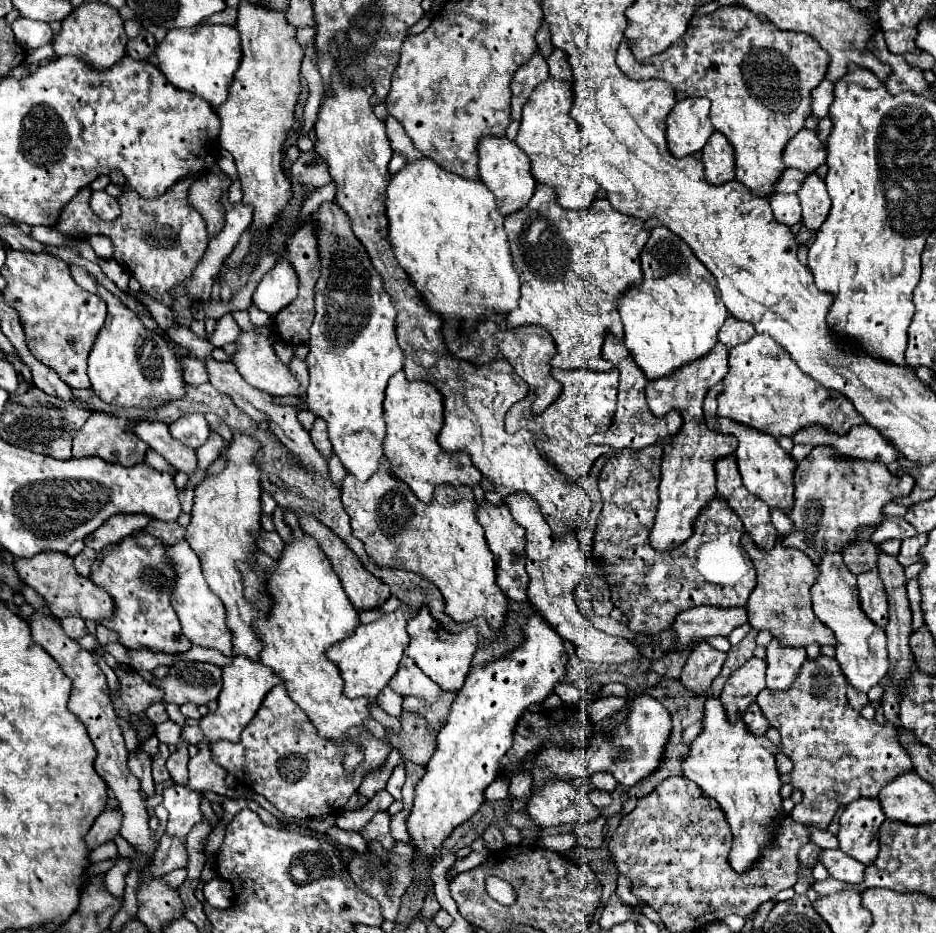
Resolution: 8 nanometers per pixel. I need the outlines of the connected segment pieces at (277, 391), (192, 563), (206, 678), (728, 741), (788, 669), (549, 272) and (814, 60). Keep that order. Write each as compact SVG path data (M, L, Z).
M241 332L239 350L233 354L233 362L239 374L257 390L275 396L301 396L299 380L289 372L289 366L277 358L267 338Z
M183 540L183 542L175 544L175 546L169 546L169 558L177 566L177 582L175 582L177 590L173 590L171 604L173 604L173 608L175 608L177 616L179 616L179 622L183 626L183 634L193 644L213 648L213 650L219 650L225 656L231 656L233 644L231 644L231 630L227 628L227 622L225 622L225 606L209 590L209 584L205 582L201 562L199 562L197 554L193 554L189 544Z
M175 662L171 666L171 672L163 678L157 678L145 670L139 670L139 674L165 692L165 704L177 706L185 702L191 702L195 706L207 704L219 696L223 684L221 668L207 662Z
M719 698L705 700L705 712L701 718L703 730L691 742L687 756L681 760L683 776L693 780L703 794L715 798L731 826L733 848L729 852L729 864L737 872L745 872L759 856L761 846L771 840L769 822L781 812L781 780L775 766L773 746L765 736L749 734L741 716L735 722L727 720L725 708Z
M775 638L767 646L767 686L771 690L787 690L793 680L797 678L797 672L801 664L805 662L807 654L805 648L789 650L789 646L781 646Z
M539 184L529 204L509 216L505 216L505 232L509 236L515 268L521 276L521 298L519 306L509 312L507 326L537 324L543 326L557 344L557 354L551 366L557 368L589 368L589 370L611 370L613 364L601 358L601 346L607 332L613 330L617 316L617 296L633 282L643 280L639 266L639 254L649 238L645 222L641 218L629 218L611 208L607 198L597 198L585 212L565 210L557 202L557 192L551 186Z
M719 6L711 14L693 16L683 38L673 42L669 50L647 60L637 60L629 42L621 42L617 50L617 66L631 80L657 78L669 82L675 92L685 96L705 96L711 100L711 122L715 130L727 136L735 150L735 178L759 196L773 194L771 184L785 170L781 152L811 114L811 90L825 78L827 62L827 52L809 34L779 30L771 22L761 22L745 6Z

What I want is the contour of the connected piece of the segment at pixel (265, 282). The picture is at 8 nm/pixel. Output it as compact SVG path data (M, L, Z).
M281 258L259 282L255 294L253 294L253 304L275 316L279 310L289 306L291 300L297 296L297 276L291 264Z

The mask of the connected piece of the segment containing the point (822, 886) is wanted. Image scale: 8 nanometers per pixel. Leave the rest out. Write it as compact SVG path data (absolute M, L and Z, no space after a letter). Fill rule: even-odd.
M827 878L827 880L823 880L823 882L815 882L813 884L813 888L817 890L817 894L821 896L821 894L833 894L833 892L839 892L839 890L845 890L845 888L853 888L855 890L855 886L845 886L843 882L835 882L833 878Z

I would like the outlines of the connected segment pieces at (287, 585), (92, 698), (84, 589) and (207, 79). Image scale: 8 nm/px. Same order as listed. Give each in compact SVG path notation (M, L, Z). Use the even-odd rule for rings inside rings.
M285 512L285 522L293 530L293 542L285 546L277 570L265 570L265 588L269 594L273 594L273 610L269 618L259 618L253 622L255 632L261 636L261 642L265 642L259 654L261 664L271 668L283 680L289 696L301 710L307 712L321 738L343 744L343 768L347 774L353 774L363 762L363 748L349 740L347 732L349 728L363 726L363 722L371 718L371 706L377 706L377 700L347 698L343 694L341 672L329 658L325 658L325 652L327 646L333 646L335 642L353 634L353 630L359 626L359 616L337 574L333 574L331 562L321 554L315 540L299 530L297 516Z
M33 612L29 628L31 628L33 642L39 644L41 648L45 648L45 652L51 654L59 662L61 670L73 680L73 692L71 692L71 698L69 698L69 710L85 724L87 734L89 734L89 738L91 738L91 742L93 742L93 746L97 750L95 770L107 782L107 786L111 788L113 796L121 804L121 812L123 812L121 836L131 846L135 846L137 850L145 852L151 858L155 854L157 842L155 842L153 832L149 830L149 814L145 810L145 800L139 794L139 790L141 790L139 780L127 768L129 752L125 748L125 742L123 742L123 736L121 736L121 730L119 730L119 724L117 724L117 714L115 714L113 704L111 704L111 692L109 692L109 686L107 686L103 670L97 666L97 662L95 662L95 658L93 658L93 654L89 650L85 650L77 640L71 640L63 632L59 620L51 612L47 612L47 614L45 612Z
M43 552L33 558L15 558L15 568L21 576L21 580L35 588L37 594L47 602L49 610L57 618L67 618L67 616L77 616L83 620L93 620L93 622L103 622L109 620L115 614L115 604L113 598L101 590L97 584L93 584L89 578L77 574L73 566L73 558L61 552Z
M197 24L191 28L169 30L165 40L155 46L153 56L159 60L159 70L179 90L205 98L213 108L227 100L229 86L241 62L239 32L233 26Z

